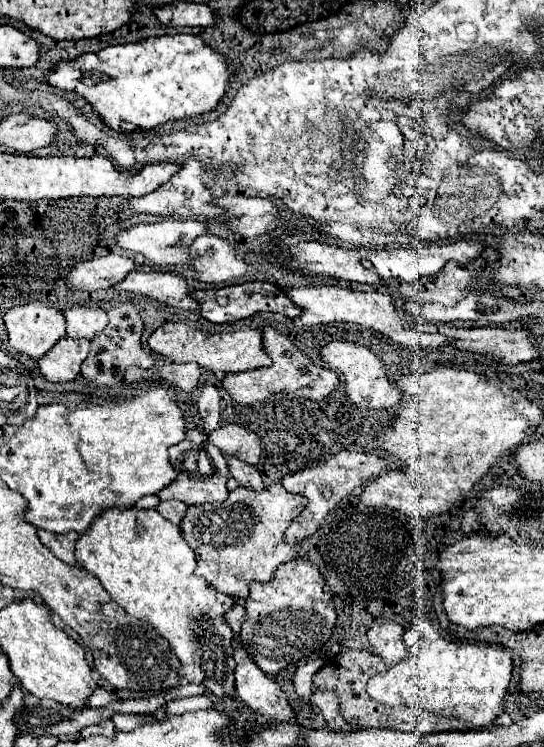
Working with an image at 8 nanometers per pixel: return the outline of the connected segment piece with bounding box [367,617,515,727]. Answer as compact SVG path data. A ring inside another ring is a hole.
M423 617L413 619L411 629L407 631L403 629L403 641L407 657L401 663L389 667L383 675L375 675L367 683L367 695L373 701L385 703L389 707L417 707L441 717L457 717L475 727L493 725L497 715L503 711L501 701L511 681L513 659L515 659L515 653L511 649L505 649L501 645L485 645L485 643L449 643Z

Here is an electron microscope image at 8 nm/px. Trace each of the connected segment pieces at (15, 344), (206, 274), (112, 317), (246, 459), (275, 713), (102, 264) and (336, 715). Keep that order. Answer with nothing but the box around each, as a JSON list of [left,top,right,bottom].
[[5,301,67,359],[187,235,247,283],[81,303,155,385],[207,425,261,465],[235,643,295,723],[65,253,135,291],[313,691,351,731]]

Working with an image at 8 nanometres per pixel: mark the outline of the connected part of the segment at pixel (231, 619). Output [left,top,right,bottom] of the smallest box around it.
[225,605,245,637]

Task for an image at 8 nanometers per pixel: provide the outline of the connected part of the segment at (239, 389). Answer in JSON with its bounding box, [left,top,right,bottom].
[221,327,339,407]

